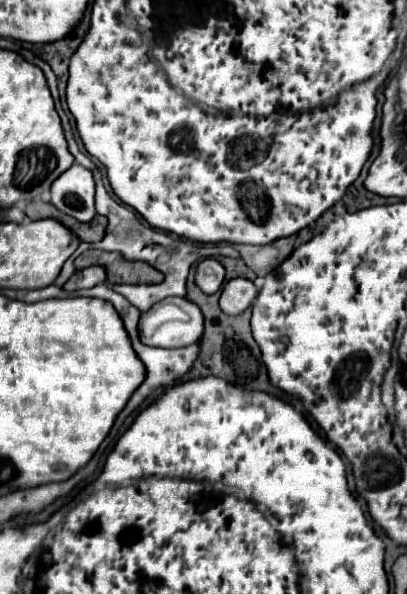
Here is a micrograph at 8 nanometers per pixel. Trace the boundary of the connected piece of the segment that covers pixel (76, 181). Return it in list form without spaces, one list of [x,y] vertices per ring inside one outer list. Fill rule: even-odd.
[[[74,163],[52,183],[52,205],[62,213],[88,223],[96,215],[96,183],[92,171]]]

